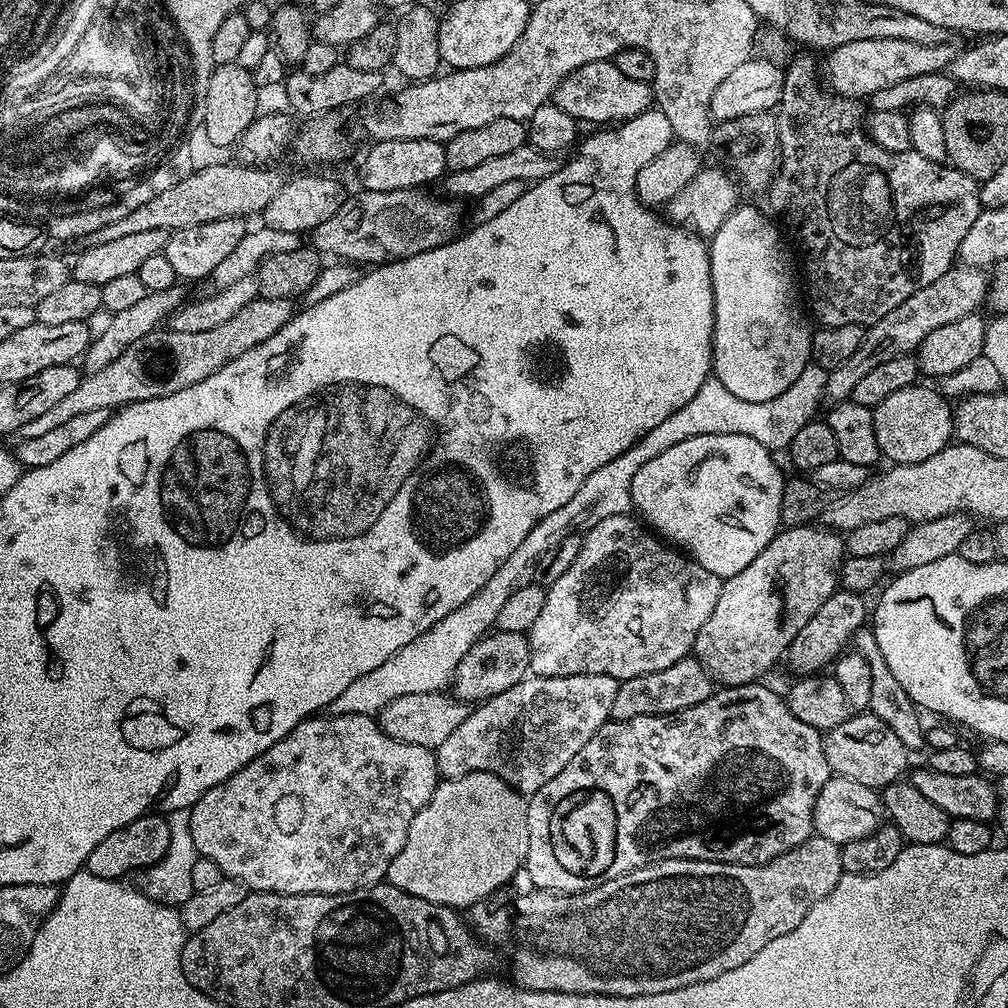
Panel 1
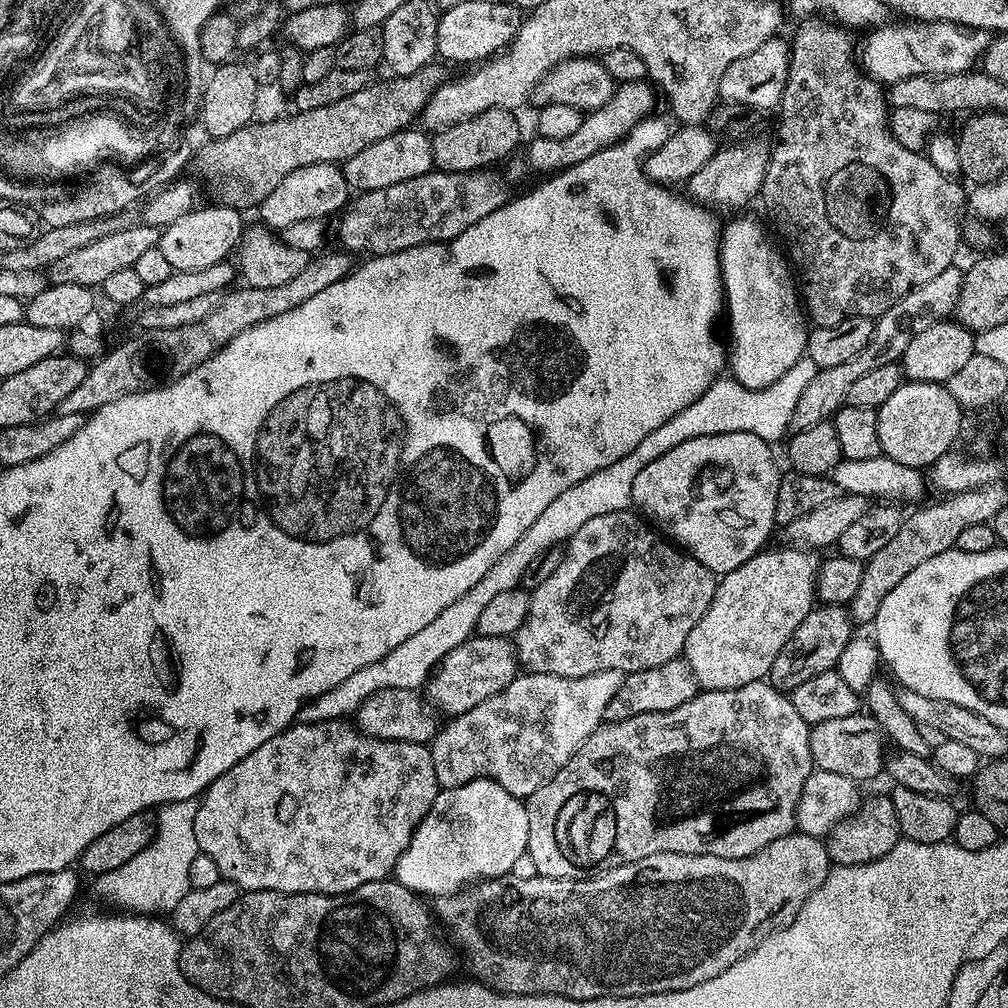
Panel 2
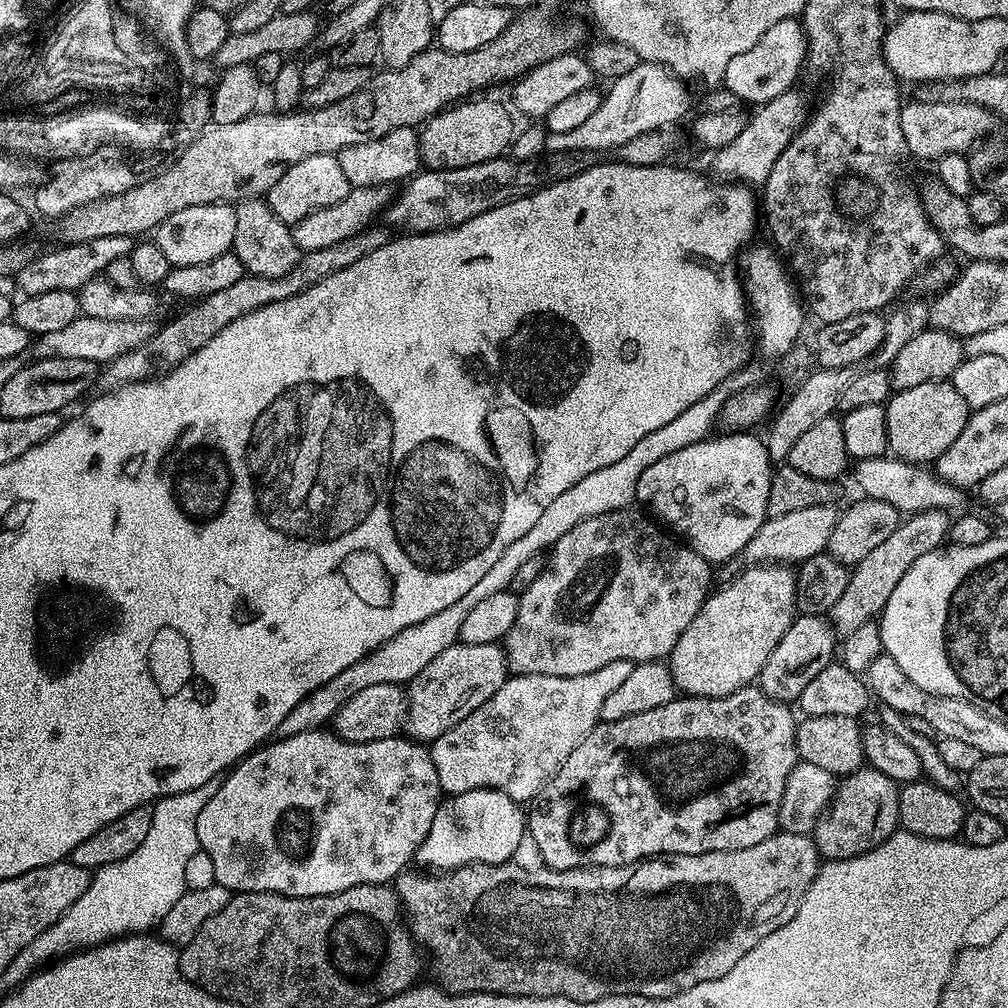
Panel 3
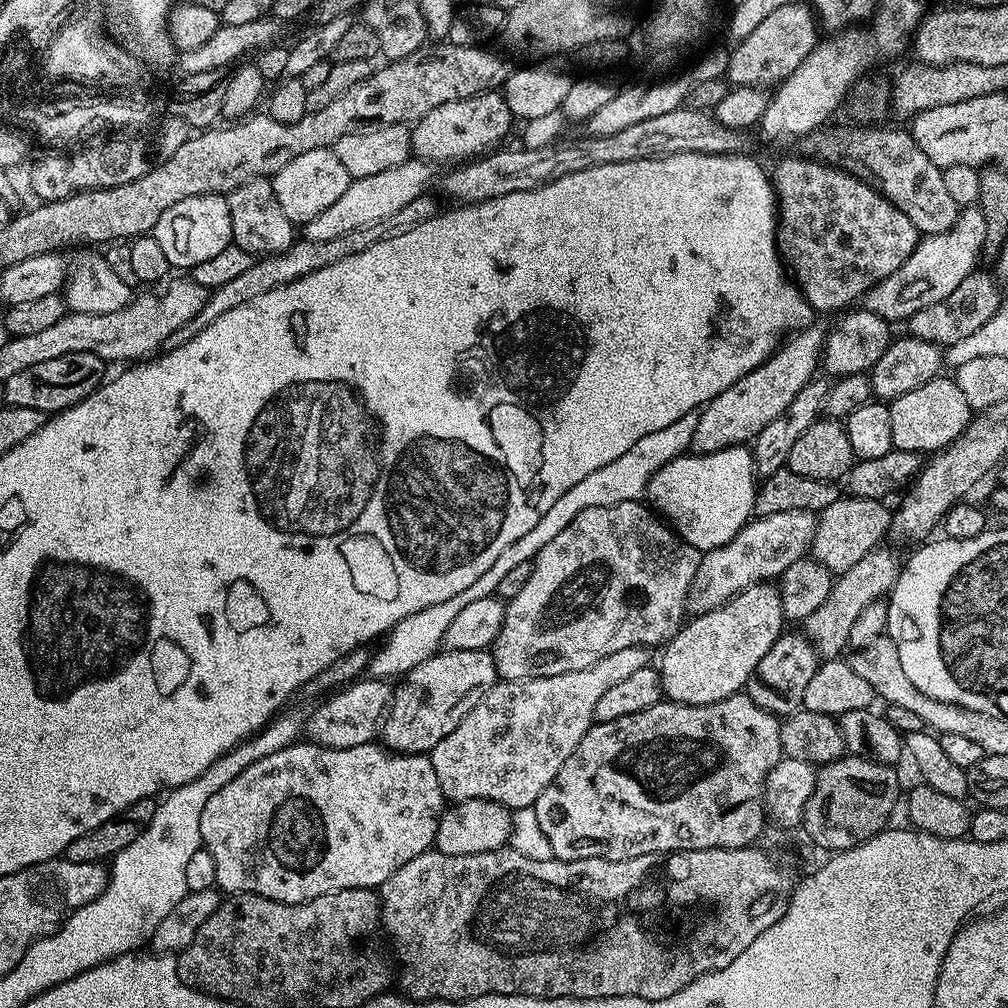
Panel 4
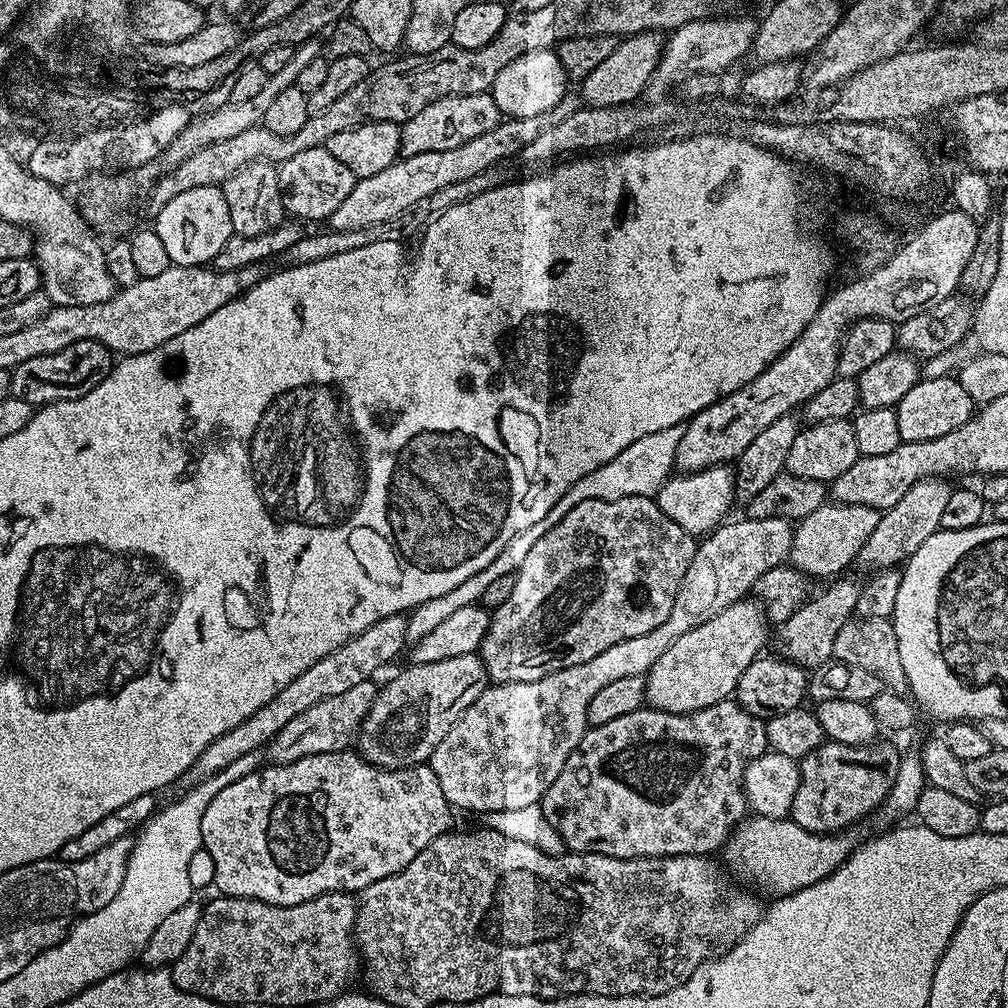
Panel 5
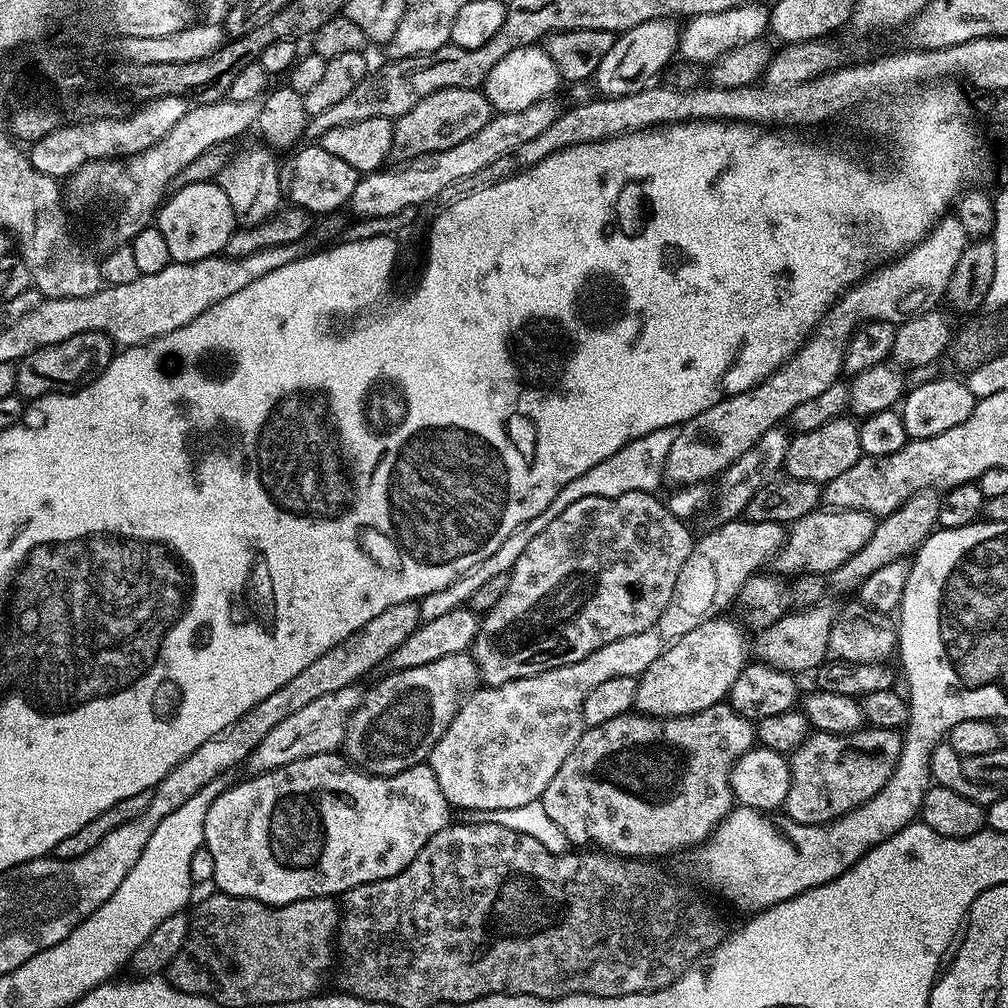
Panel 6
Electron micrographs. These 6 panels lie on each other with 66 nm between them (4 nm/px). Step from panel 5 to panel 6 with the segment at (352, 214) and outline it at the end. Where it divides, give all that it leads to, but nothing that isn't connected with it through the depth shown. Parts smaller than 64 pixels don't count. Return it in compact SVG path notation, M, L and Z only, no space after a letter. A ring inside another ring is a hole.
M545 98L534 102L534 106L526 106L526 110L521 112L493 115L486 126L478 130L478 134L470 134L466 142L458 142L458 146L450 146L450 150L431 152L416 160L409 160L403 166L396 167L400 169L389 167L387 170L361 175L354 186L351 208L360 212L358 214L361 217L371 217L397 215L407 207L419 209L422 204L431 205L450 183L461 181L462 178L485 169L490 162L518 150L518 146L525 144L529 138L542 134L542 130L546 130L546 126L550 126L550 122L554 122L562 111L561 105L556 105L554 101L555 99Z

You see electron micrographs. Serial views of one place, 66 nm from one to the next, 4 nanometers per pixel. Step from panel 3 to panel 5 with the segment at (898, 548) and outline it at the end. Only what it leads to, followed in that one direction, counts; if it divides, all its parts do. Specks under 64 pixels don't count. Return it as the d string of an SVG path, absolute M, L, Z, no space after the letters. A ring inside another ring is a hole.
M848 578L833 579L829 583L832 585L821 596L813 595L799 610L790 614L786 623L779 625L778 652L783 659L790 660L805 670L815 670L832 660L834 638L838 638L838 630L842 630L842 626L846 626L846 622L853 619L860 597L861 585L844 579Z

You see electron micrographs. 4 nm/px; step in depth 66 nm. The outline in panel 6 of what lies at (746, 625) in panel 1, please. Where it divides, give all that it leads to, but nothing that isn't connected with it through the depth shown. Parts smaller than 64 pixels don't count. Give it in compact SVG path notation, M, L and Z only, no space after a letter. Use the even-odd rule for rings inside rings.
M725 618L702 622L690 634L678 638L636 682L637 713L646 716L693 716L698 710L721 703L727 697L734 678L743 670L745 633L739 625L732 626ZM741 632L741 633L740 633Z

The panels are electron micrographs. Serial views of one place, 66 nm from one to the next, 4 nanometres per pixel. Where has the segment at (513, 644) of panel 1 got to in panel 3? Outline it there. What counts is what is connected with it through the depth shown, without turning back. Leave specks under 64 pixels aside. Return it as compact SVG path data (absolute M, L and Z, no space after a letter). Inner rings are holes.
M459 642L451 644L449 648L442 650L442 654L438 654L438 658L434 658L434 662L430 662L430 666L426 666L426 670L422 670L420 676L415 676L407 685L407 735L417 742L436 740L442 734L446 734L446 730L458 726L458 722L462 722L462 718L466 718L466 714L478 710L478 706L482 706L482 702L486 702L486 698L493 696L504 685L504 681L508 679L509 675L508 658L504 655L504 649L500 644L483 644L482 646Z

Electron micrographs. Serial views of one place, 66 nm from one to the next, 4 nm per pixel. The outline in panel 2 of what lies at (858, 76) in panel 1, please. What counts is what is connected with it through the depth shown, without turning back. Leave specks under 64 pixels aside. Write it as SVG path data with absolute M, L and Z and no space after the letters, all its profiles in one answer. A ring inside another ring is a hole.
M890 22L882 28L871 29L865 35L868 37L864 45L858 48L858 60L863 71L884 86L918 75L952 75L975 69L990 43L990 34L984 28L971 28L950 22L900 23L904 24Z

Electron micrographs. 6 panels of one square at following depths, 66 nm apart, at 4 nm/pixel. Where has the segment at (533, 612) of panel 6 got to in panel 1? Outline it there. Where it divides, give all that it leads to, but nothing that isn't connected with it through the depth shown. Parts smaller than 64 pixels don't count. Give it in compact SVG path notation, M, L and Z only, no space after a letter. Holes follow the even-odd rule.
M631 515L611 516L610 518L602 518L602 522L598 522L595 526L587 529L583 533L584 541L582 542L582 550L578 550L578 558L574 558L574 566L570 566L570 570L566 570L566 574L558 578L552 584L547 585L544 601L542 602L542 610L538 614L538 618L534 621L534 626L528 629L526 635L528 645L530 646L530 672L534 676L573 676L574 674L606 674L615 680L629 680L630 678L638 678L642 674L654 674L658 670L666 670L666 666L674 666L674 662L685 659L695 649L696 639L698 638L698 630L702 630L702 626L706 626L706 618L710 618L710 614L714 614L714 606L718 603L718 594L722 594L722 586L724 580L718 574L710 574L710 570L706 570L697 560L691 556L669 546L665 541L657 538L639 519L633 518Z

